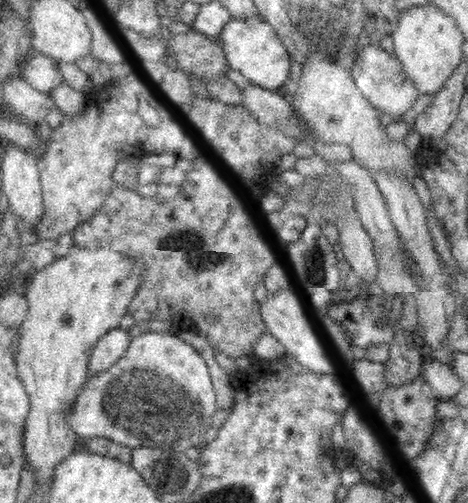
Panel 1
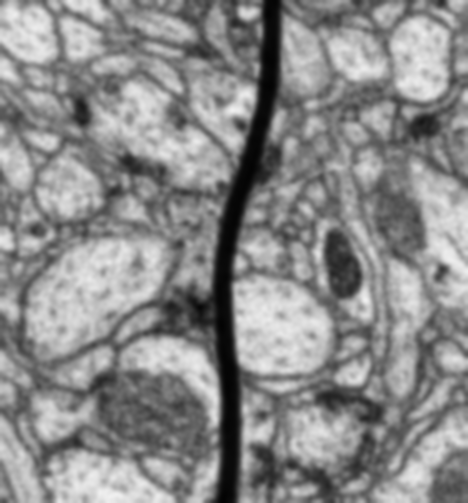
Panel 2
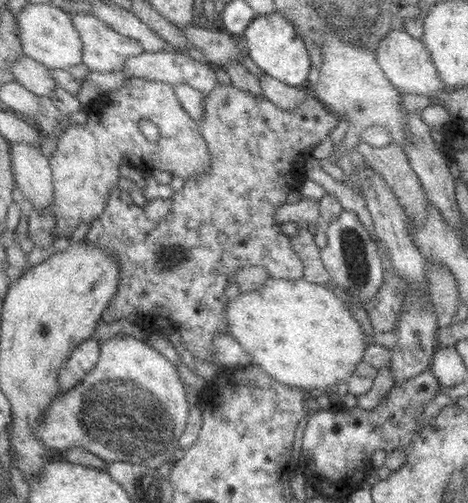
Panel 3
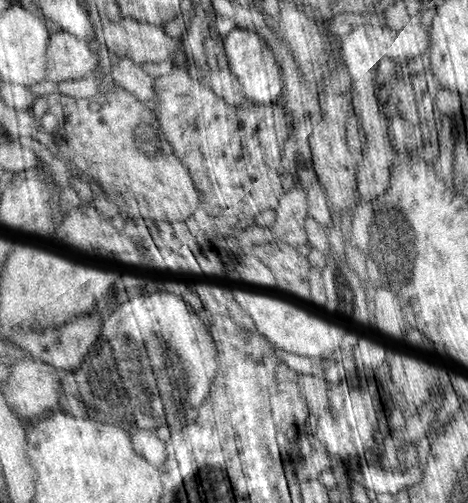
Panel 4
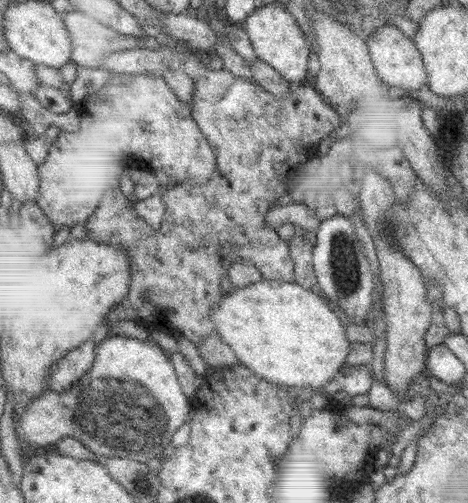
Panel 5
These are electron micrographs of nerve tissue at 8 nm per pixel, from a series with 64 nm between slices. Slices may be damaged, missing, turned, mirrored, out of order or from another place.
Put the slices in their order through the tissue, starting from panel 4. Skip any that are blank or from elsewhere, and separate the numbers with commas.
4, 2, 5, 3, 1

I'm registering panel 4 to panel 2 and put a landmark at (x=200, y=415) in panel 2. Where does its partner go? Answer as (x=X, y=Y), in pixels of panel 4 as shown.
(x=186, y=383)

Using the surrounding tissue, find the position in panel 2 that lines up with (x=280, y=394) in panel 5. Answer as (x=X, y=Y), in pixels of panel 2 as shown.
(x=270, y=389)

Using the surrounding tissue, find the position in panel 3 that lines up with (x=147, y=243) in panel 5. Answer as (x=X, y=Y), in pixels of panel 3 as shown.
(x=147, y=241)

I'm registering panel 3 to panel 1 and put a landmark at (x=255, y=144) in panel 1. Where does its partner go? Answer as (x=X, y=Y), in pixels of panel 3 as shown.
(x=286, y=135)

